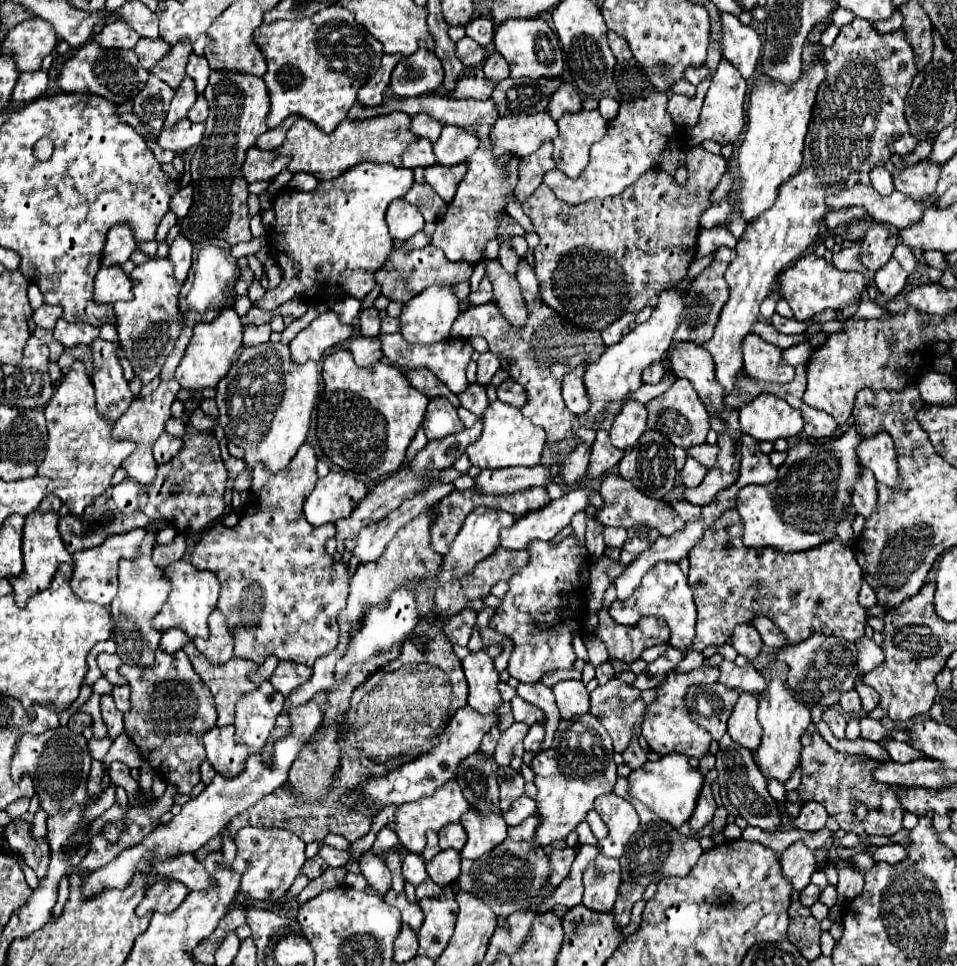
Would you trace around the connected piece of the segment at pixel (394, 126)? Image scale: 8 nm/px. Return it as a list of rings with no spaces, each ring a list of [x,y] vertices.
[[[393,112],[367,120],[343,120],[331,134],[325,134],[307,118],[299,118],[289,128],[285,142],[275,152],[291,156],[291,172],[309,172],[317,180],[333,180],[359,162],[387,162],[393,166],[401,166],[403,150],[407,150],[411,142],[419,140],[409,130],[409,122],[411,118],[407,114]]]

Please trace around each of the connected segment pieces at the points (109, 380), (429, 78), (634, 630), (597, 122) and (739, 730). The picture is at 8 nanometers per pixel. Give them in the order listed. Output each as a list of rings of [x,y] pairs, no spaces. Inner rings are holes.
[[[101,338],[91,344],[95,364],[91,382],[95,386],[97,410],[103,412],[105,418],[111,418],[111,422],[117,422],[127,410],[127,406],[133,402],[129,382],[123,378],[123,368],[119,366],[115,354],[117,348],[119,344],[111,344]]]
[[[419,50],[411,58],[401,58],[391,74],[391,90],[399,98],[423,96],[439,86],[439,58],[431,50]]]
[[[601,608],[597,618],[599,622],[595,632],[605,642],[609,656],[627,664],[641,658],[643,650],[669,640],[667,622],[659,618],[641,618],[635,626],[619,626],[615,620],[611,620],[607,608]]]
[[[579,110],[557,120],[559,136],[553,140],[557,168],[569,178],[579,178],[589,162],[589,148],[607,134],[607,120],[599,110]]]
[[[743,692],[735,704],[733,714],[729,716],[729,726],[727,734],[741,746],[755,750],[761,742],[761,730],[757,722],[757,700],[749,694]]]

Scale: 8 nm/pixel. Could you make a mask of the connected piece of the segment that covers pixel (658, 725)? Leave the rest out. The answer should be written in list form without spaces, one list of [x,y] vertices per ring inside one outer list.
[[[701,664],[699,668],[695,668],[691,672],[679,672],[677,668],[673,668],[667,672],[665,680],[661,680],[661,684],[657,686],[657,698],[647,706],[647,714],[641,724],[643,738],[647,740],[649,748],[655,754],[665,756],[665,754],[677,752],[677,754],[685,754],[685,756],[693,756],[693,758],[703,758],[709,752],[711,734],[691,720],[691,714],[685,704],[687,688],[692,685],[706,684],[706,676],[711,676],[706,672],[715,672],[715,676],[719,676],[719,668],[713,668],[707,664]]]

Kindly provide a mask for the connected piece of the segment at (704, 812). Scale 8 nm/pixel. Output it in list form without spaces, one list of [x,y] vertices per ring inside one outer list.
[[[705,784],[703,792],[701,792],[701,796],[699,796],[695,814],[693,814],[693,818],[689,820],[691,830],[701,830],[701,828],[705,828],[705,826],[713,820],[715,808],[717,808],[717,804],[715,804],[715,798],[713,798],[713,792],[711,792],[711,784]]]

